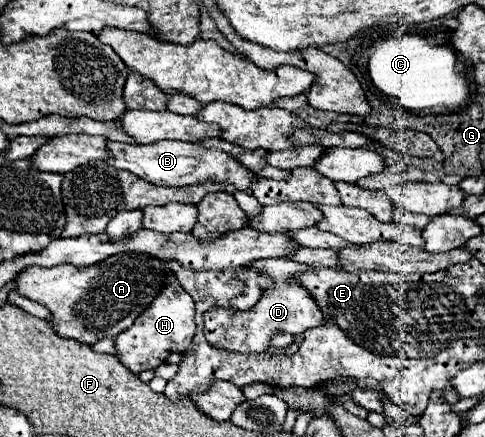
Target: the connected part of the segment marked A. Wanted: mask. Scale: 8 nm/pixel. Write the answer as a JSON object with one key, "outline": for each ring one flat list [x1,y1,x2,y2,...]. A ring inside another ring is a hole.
{"outline":[[120,253,88,267,76,267,70,263,48,269,28,267,16,277,16,291,52,311,52,327,56,333,90,345,104,337,116,339,118,333,128,329,132,321,160,295,166,277,168,269,164,261,144,253]]}

